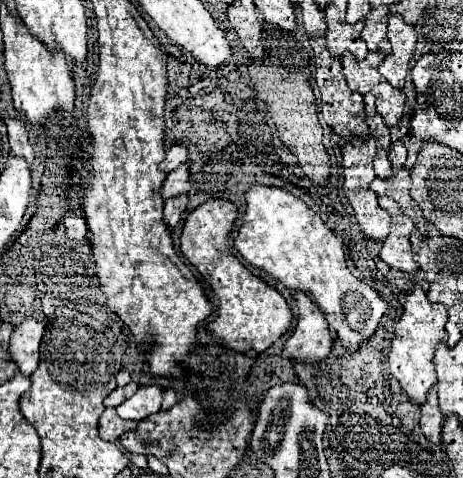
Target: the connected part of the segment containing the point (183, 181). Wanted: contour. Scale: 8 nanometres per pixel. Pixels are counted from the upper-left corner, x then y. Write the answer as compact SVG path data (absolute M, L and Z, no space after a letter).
M188 164L178 166L174 172L168 174L164 186L162 186L162 198L186 194L190 190L190 174L188 174Z

